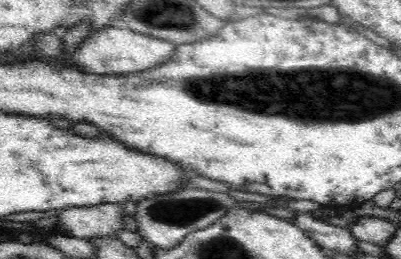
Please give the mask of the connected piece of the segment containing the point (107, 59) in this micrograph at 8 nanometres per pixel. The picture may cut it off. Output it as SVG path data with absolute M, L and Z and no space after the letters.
M108 27L100 33L94 33L84 41L84 45L70 57L70 61L78 63L82 69L96 75L116 75L124 73L140 73L144 69L154 69L168 61L172 53L176 53L177 44L164 39L142 35L130 29Z

